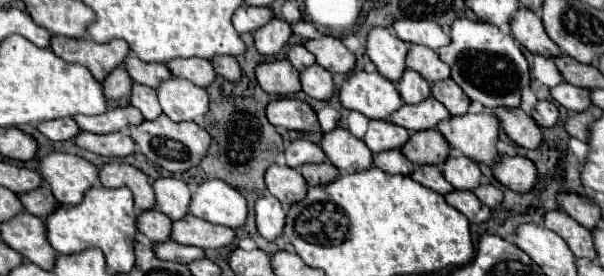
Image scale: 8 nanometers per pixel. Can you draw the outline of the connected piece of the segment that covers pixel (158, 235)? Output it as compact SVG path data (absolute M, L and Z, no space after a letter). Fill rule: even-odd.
M149 209L143 211L137 217L137 229L149 237L151 243L165 243L171 239L171 219L167 219L167 215L163 215L157 209Z

